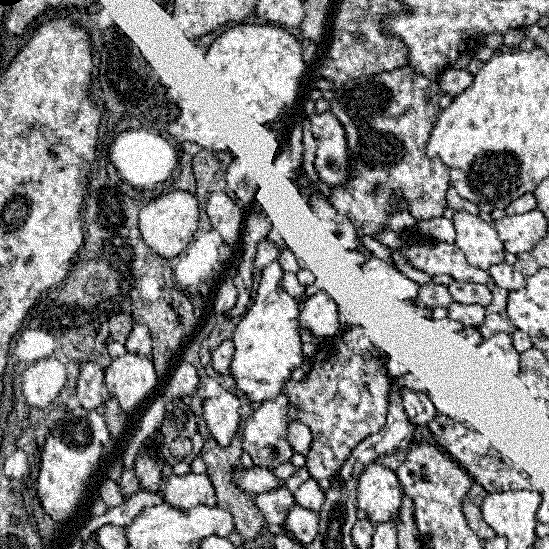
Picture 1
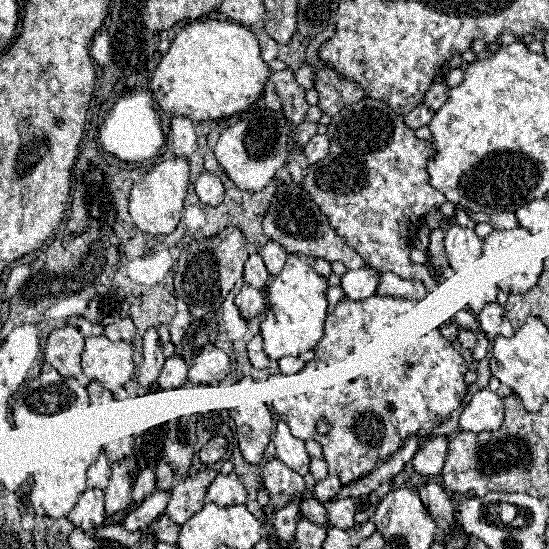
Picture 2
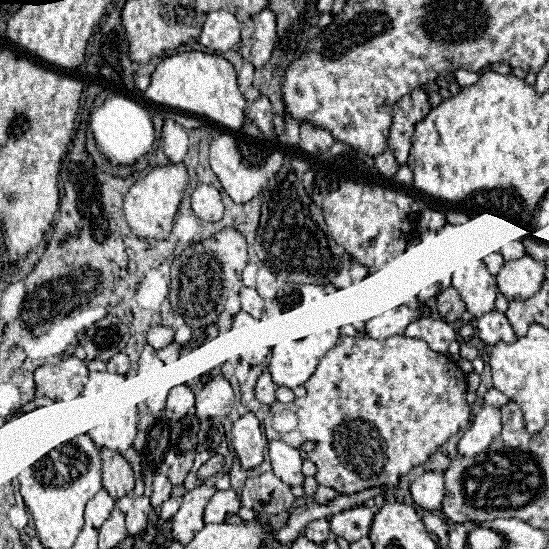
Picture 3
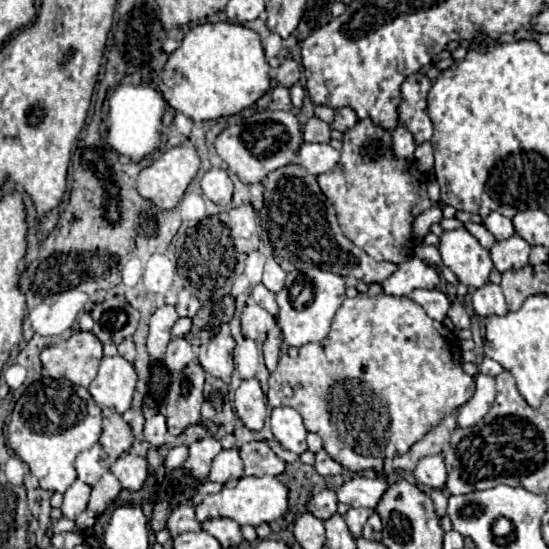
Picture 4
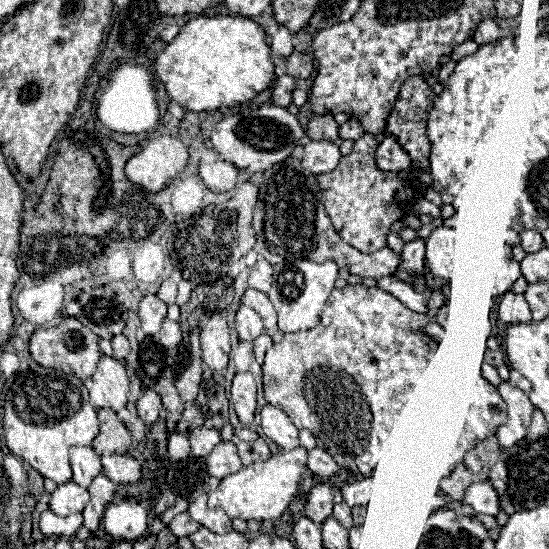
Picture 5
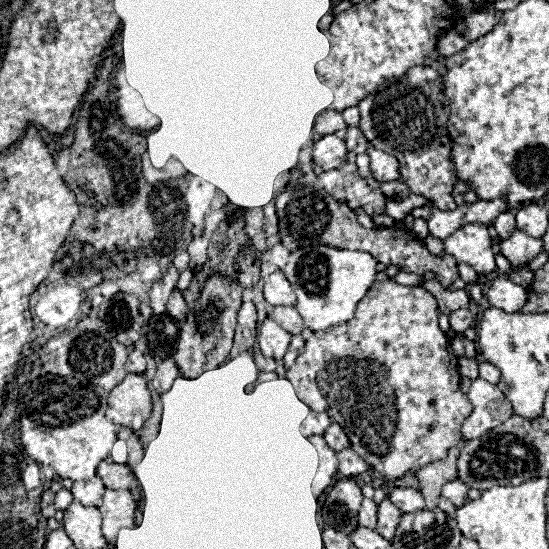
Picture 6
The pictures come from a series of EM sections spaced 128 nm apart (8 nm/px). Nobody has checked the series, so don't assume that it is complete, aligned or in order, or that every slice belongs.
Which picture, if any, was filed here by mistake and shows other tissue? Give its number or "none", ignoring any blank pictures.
none

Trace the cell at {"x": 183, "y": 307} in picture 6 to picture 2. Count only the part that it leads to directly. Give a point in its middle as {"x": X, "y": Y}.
{"x": 174, "y": 377}

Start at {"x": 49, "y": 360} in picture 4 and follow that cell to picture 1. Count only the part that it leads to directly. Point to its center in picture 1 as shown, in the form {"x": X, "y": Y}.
{"x": 91, "y": 380}

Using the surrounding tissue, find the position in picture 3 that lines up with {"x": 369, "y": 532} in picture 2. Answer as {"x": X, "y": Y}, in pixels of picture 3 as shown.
{"x": 362, "y": 544}

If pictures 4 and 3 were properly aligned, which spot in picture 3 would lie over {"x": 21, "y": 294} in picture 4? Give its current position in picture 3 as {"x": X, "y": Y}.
{"x": 13, "y": 316}

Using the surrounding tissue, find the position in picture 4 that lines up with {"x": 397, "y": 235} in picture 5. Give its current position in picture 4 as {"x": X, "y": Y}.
{"x": 409, "y": 238}

